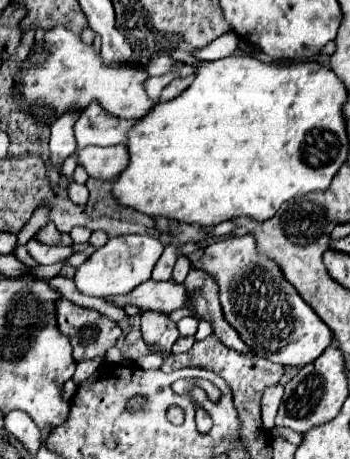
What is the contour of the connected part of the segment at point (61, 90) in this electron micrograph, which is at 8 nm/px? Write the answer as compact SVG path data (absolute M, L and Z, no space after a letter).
M65 27L47 31L45 45L51 53L49 61L45 61L43 65L23 61L21 73L17 75L17 83L21 85L21 93L27 101L37 101L39 105L47 105L53 109L53 115L43 117L43 121L59 117L69 109L85 109L93 99L97 99L111 115L121 119L145 117L147 111L153 107L153 101L149 101L143 89L147 71L137 71L129 65L119 69L105 67L93 45L85 45L79 35L67 31Z

